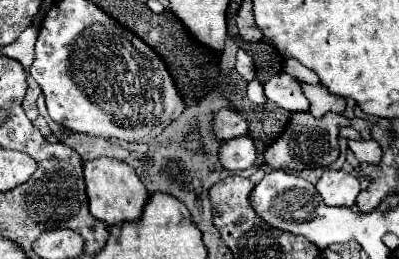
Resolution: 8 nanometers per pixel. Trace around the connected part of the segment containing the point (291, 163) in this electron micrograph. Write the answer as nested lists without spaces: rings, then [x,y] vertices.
[[[295,113],[285,129],[285,133],[265,151],[265,163],[271,169],[281,171],[305,171],[305,169],[325,169],[339,157],[339,129],[349,127],[349,119],[345,115],[327,113],[325,117],[317,119],[311,113]]]

